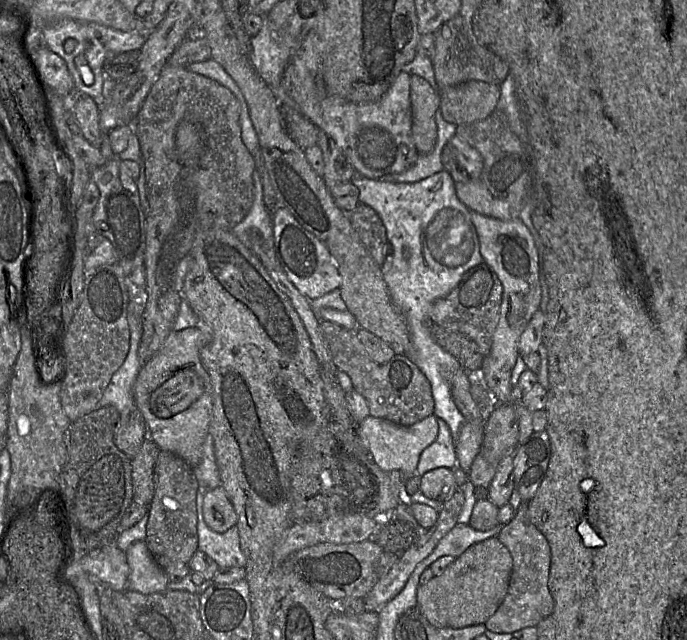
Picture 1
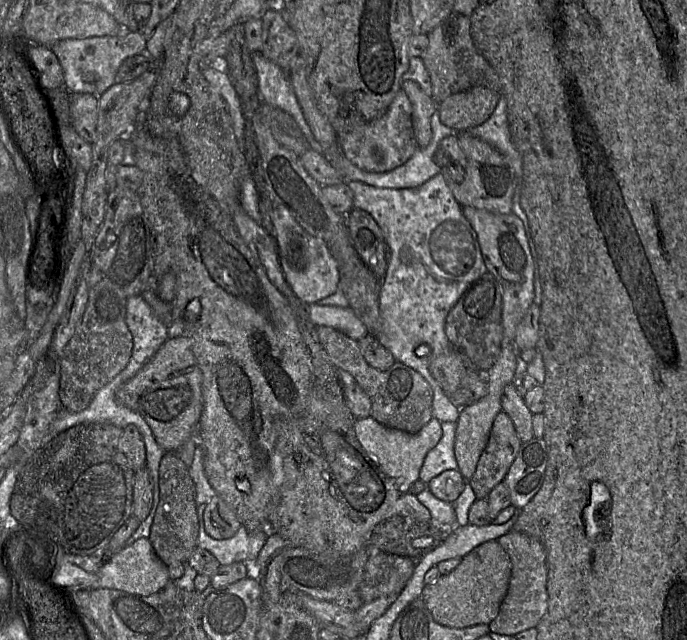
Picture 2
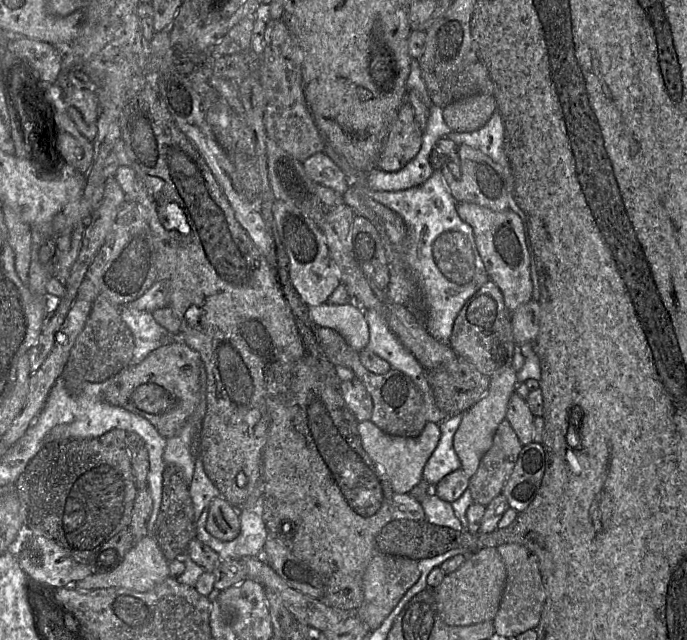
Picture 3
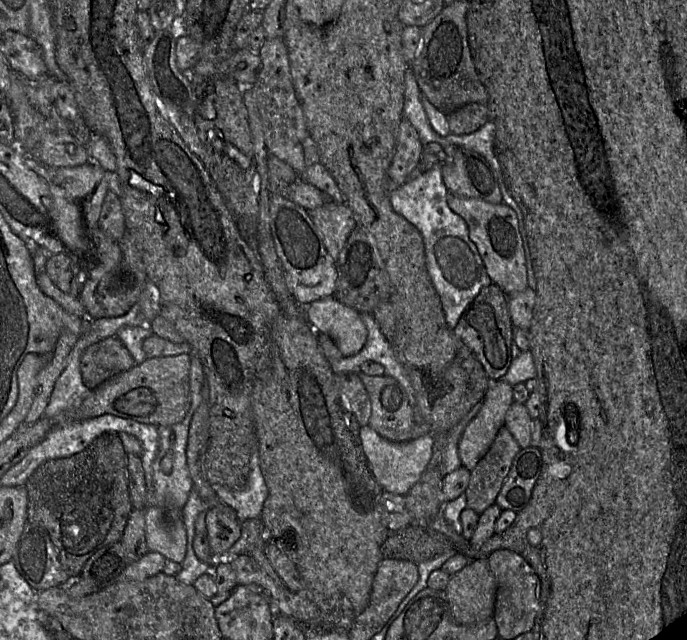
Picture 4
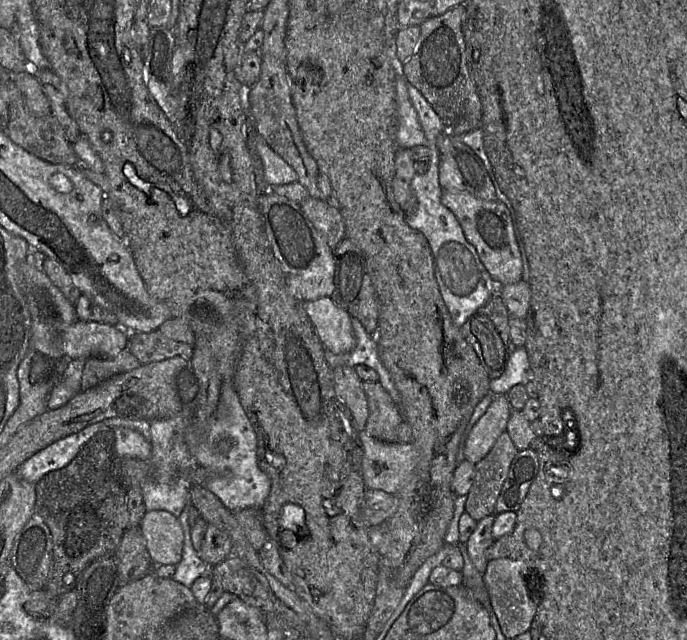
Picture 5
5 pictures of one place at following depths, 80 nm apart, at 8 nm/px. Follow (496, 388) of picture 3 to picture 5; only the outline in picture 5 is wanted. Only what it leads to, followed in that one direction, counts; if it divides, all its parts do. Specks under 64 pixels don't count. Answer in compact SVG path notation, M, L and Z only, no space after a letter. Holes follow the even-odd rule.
M506 394L493 396L486 412L469 433L464 448L465 459L476 464L488 454L498 437L506 431L512 410Z

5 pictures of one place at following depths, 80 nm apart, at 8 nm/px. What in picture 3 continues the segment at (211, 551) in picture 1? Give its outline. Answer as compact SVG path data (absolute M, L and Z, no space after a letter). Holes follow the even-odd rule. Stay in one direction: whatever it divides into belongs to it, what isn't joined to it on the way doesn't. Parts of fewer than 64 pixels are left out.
M240 509L240 533L232 541L221 541L206 530L208 510L204 510L196 525L196 538L224 560L261 557L269 533L258 509Z

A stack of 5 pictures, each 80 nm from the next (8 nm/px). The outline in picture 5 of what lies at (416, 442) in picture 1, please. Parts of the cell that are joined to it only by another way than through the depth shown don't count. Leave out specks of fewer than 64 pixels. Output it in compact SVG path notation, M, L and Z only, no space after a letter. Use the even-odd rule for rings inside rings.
M366 430L358 432L358 439L363 450L361 472L366 488L396 495L417 464L418 450L416 446L413 443L380 441L370 436Z

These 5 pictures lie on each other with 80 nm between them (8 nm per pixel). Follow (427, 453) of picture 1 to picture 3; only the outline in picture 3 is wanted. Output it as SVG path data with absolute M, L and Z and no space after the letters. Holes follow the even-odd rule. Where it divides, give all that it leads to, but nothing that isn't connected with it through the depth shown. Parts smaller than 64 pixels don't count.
M458 413L439 423L441 431L439 442L422 473L423 481L430 485L436 485L447 474L461 468L461 462L453 447L453 439L463 415L464 413Z

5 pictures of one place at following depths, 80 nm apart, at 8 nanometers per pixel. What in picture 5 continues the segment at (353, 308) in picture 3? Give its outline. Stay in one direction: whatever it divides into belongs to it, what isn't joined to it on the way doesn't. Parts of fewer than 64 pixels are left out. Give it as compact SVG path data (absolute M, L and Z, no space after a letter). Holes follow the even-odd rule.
M330 296L303 302L303 305L325 350L342 354L355 347L351 316L334 303Z

